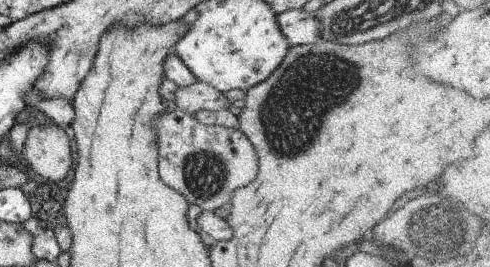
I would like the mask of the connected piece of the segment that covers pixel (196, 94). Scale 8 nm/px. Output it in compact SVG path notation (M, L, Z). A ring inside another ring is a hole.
M196 81L189 87L177 88L175 101L171 105L193 115L199 110L225 111L231 107L229 99L224 93L216 90L212 85Z

